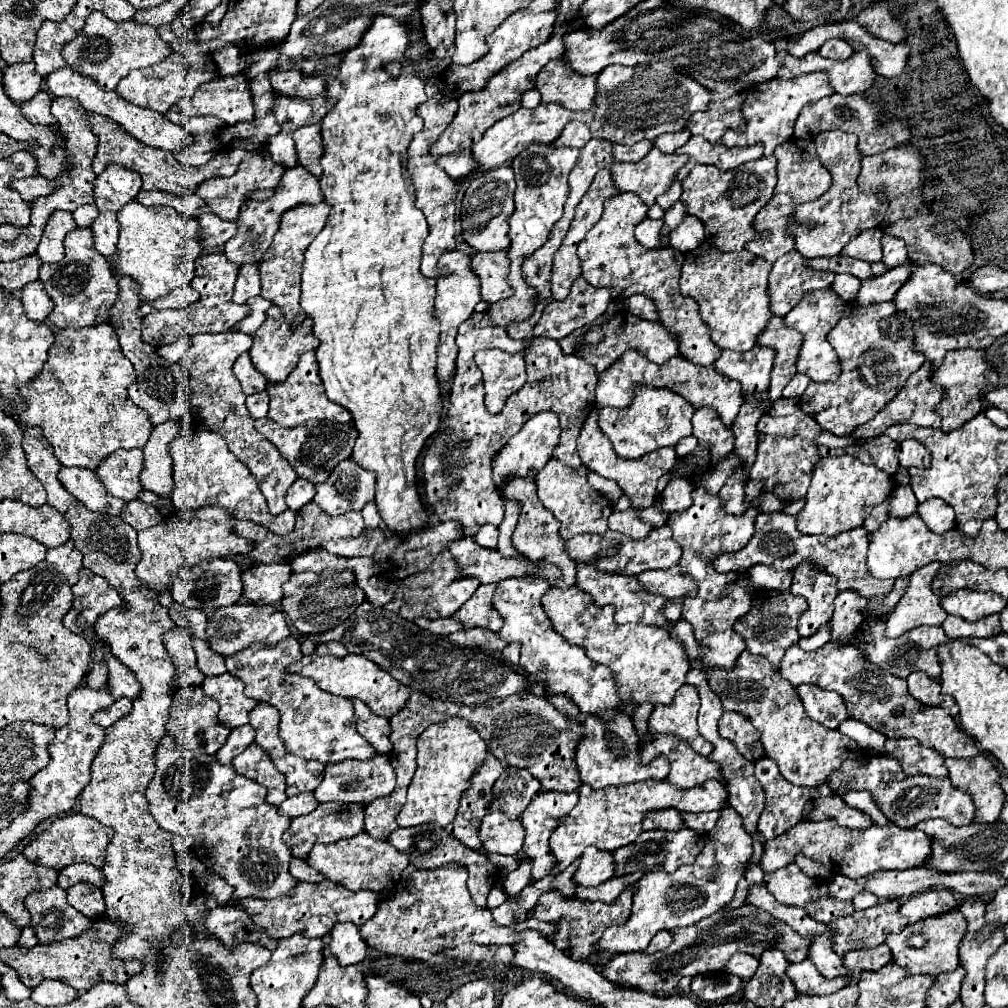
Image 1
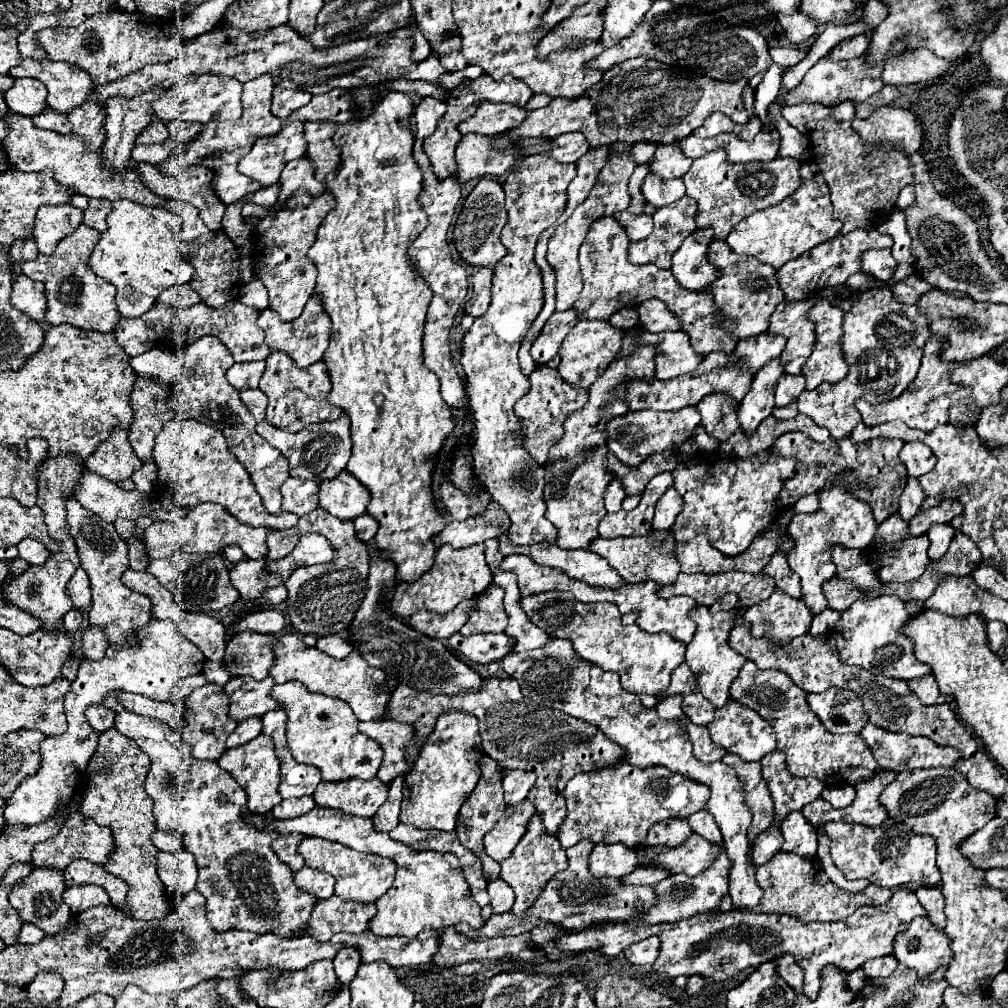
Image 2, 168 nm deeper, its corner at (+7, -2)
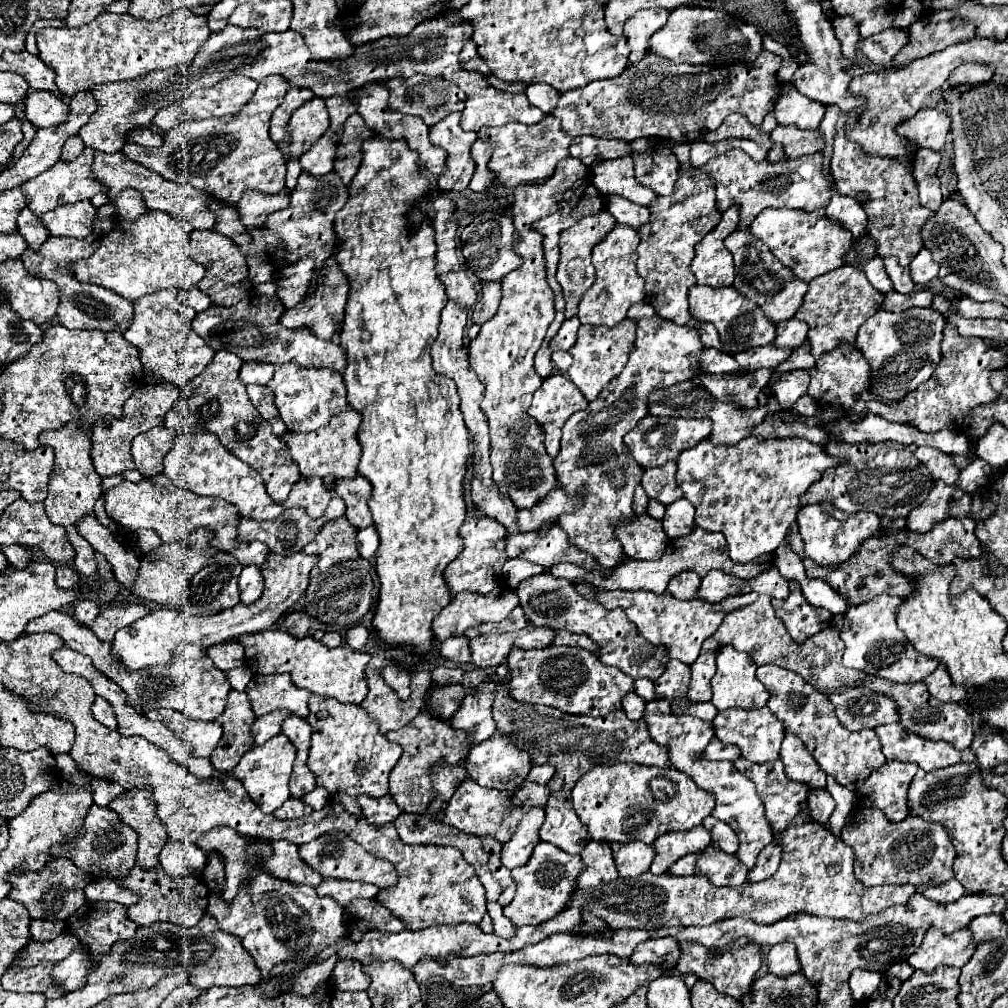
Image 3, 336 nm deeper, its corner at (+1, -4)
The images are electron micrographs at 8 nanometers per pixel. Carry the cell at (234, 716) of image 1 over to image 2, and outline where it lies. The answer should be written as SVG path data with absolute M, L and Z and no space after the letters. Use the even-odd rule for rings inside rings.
M232 677L224 685L224 693L230 699L228 717L234 721L244 721L248 717L260 717L266 711L280 709L276 701L268 697L268 689L272 687L272 677L264 681L254 681L248 677Z

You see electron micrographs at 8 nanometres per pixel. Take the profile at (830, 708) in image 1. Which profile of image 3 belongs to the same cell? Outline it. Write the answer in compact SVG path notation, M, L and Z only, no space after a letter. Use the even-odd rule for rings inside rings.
M854 687L844 693L832 693L830 701L836 707L840 723L850 731L876 729L878 725L896 723L900 719L898 703L892 697L866 687Z

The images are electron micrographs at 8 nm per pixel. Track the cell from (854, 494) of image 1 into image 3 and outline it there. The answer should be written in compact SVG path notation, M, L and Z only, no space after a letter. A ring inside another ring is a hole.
M820 503L806 505L798 511L798 529L800 529L804 547L806 547L804 553L808 559L812 559L824 567L834 567L834 565L842 565L842 561L848 561L850 555L856 553L858 545L862 545L866 535L870 535L878 527L880 527L880 517L874 513L860 511L860 513L852 515L848 521L838 521L832 515L828 515L820 507Z

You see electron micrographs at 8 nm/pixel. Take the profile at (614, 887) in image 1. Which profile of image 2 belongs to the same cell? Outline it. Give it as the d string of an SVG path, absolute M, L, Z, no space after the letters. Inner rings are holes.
M636 867L630 875L624 875L622 877L622 883L624 885L652 885L652 883L658 883L660 879L668 877L668 871L664 869L658 869L658 867Z

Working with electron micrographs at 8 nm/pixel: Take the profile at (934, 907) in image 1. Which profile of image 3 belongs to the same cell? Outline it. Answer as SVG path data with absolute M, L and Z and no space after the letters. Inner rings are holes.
M950 879L942 885L936 885L936 887L926 887L924 889L924 895L932 901L938 901L938 903L950 903L950 901L956 901L964 895L964 887L960 885L958 879Z

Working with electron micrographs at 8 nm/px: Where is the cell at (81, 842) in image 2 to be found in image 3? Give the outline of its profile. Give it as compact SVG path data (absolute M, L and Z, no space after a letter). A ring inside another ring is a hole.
M92 805L84 819L84 827L78 831L74 841L70 841L66 845L56 845L52 849L52 855L70 859L76 867L84 869L86 873L90 873L94 877L122 881L136 863L136 851L138 851L136 839L138 839L138 833L132 827L124 825L120 821L118 813L114 815L114 813L110 813L108 807Z

